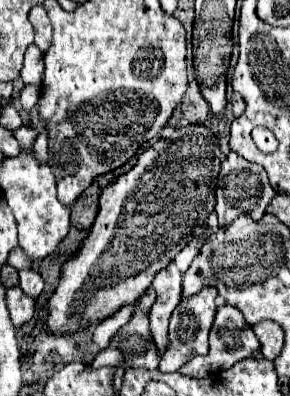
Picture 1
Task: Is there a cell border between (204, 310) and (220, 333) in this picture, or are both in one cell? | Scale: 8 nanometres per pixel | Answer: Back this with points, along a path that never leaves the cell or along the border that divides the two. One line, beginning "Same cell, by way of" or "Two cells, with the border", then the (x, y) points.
Two cells, with the border (179, 371), (189, 360), (197, 356), (206, 356), (209, 353), (210, 344), (208, 337), (218, 309)

